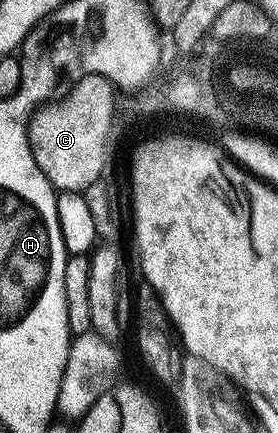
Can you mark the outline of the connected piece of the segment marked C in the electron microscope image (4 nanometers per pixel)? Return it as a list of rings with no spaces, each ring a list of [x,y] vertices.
[[[82,76],[61,100],[52,98],[39,105],[28,121],[28,141],[34,158],[52,183],[61,191],[83,193],[94,181],[105,175],[108,140],[113,139],[112,116],[116,114],[116,98],[112,81],[104,76]]]

